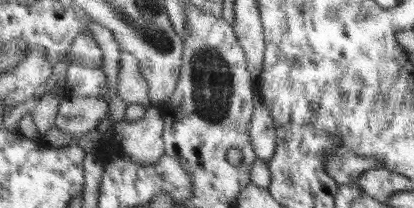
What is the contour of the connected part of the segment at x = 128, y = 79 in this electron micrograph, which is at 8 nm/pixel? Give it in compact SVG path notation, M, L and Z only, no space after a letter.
M126 51L120 52L120 74L118 75L118 97L129 105L147 105L151 106L152 102L148 97L148 84L140 74L140 65L135 56Z

